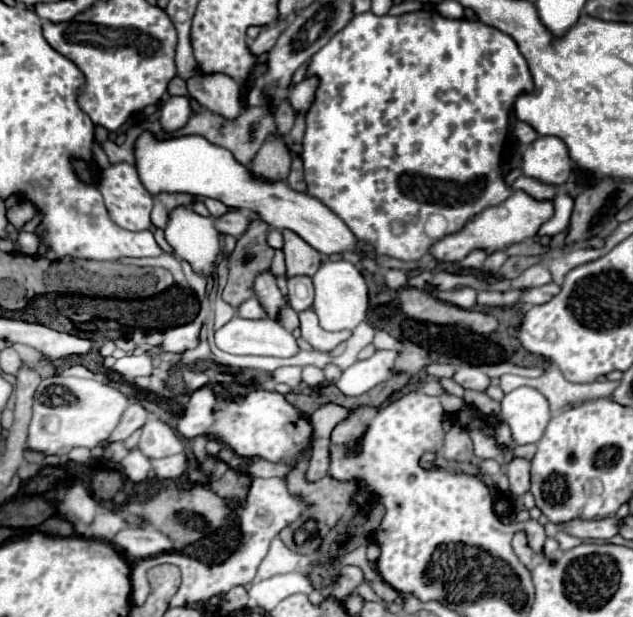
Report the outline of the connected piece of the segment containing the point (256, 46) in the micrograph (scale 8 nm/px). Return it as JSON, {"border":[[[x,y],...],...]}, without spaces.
{"border":[[[281,19],[277,25],[269,25],[257,39],[251,39],[251,41],[249,41],[249,51],[251,51],[251,55],[255,55],[255,57],[265,55],[265,53],[275,45],[279,33],[281,33],[285,27],[287,27],[287,21]]]}

